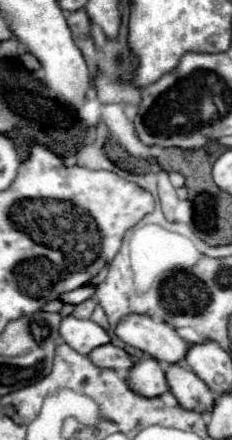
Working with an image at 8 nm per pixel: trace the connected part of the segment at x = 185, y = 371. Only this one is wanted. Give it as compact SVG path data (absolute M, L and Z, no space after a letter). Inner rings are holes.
M172 364L166 368L166 380L170 392L176 396L182 408L196 412L212 412L214 394L198 376L194 376L194 372L190 372L190 368L182 364Z

